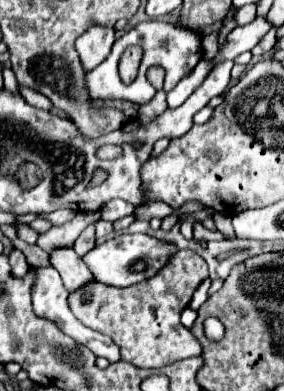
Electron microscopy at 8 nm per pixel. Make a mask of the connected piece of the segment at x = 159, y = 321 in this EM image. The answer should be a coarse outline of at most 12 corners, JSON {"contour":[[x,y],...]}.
{"contour":[[180,250],[150,280],[72,292],[74,316],[122,360],[162,368],[202,354],[180,312],[208,278]]}

